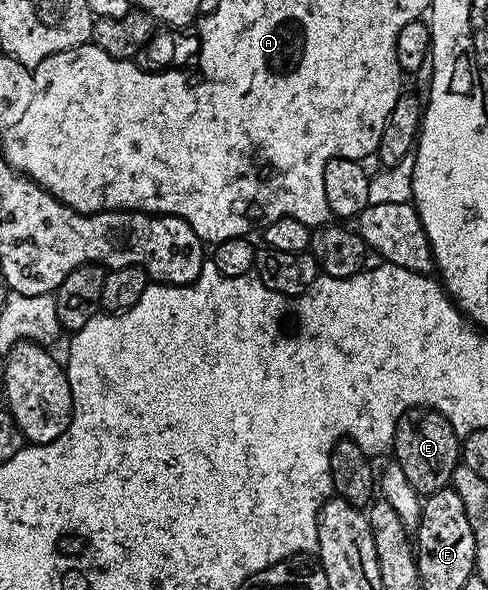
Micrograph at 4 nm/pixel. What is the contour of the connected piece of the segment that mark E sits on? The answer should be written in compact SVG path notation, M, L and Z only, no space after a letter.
M428 410L405 412L397 423L391 456L407 482L411 482L418 494L427 497L452 485L453 472L461 460L461 440L443 414Z

